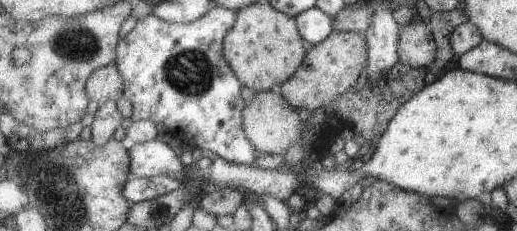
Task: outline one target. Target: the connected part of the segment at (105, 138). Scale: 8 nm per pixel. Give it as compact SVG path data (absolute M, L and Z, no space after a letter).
M108 100L101 103L94 114L92 123L92 140L96 145L104 147L110 143L114 133L122 127L122 111L118 109L118 103Z

